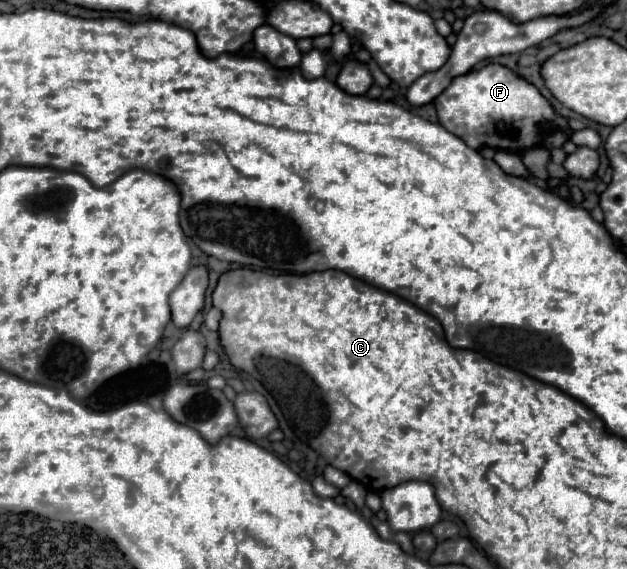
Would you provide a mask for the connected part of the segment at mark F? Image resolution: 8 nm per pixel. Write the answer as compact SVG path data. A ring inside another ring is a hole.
M486 65L474 73L456 77L444 91L444 107L438 109L440 125L458 135L468 147L480 149L482 145L490 145L512 153L536 145L542 133L550 129L554 117L554 107L538 89L502 65Z

